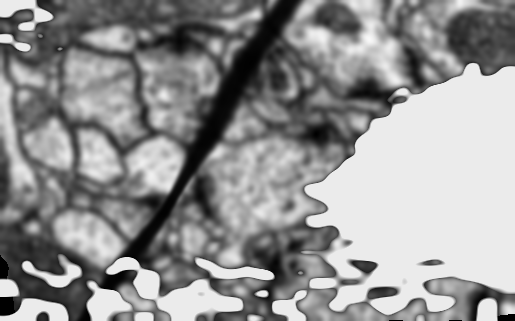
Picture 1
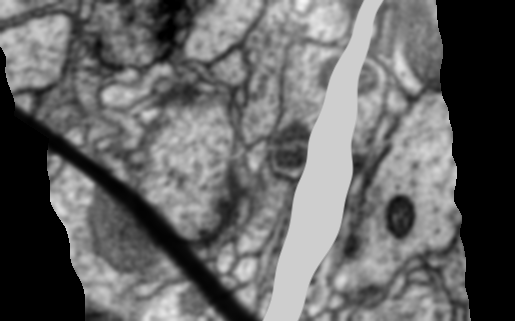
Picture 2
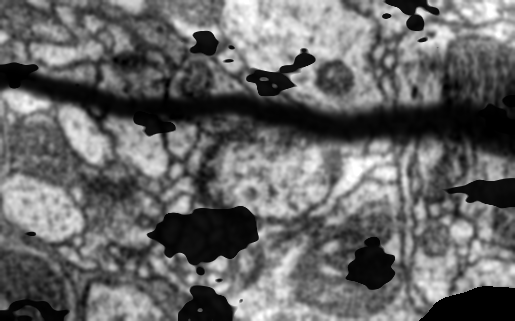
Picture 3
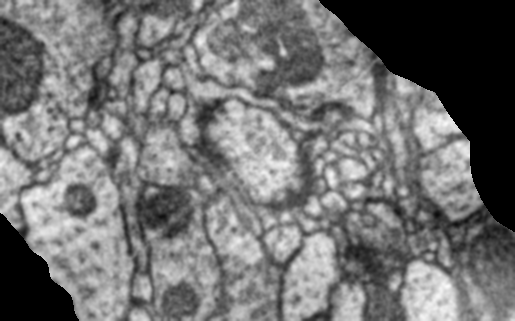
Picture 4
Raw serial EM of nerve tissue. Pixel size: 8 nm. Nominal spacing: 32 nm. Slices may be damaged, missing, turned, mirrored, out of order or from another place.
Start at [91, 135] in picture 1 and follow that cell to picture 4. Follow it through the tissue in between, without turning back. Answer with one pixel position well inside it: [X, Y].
[346, 314]

